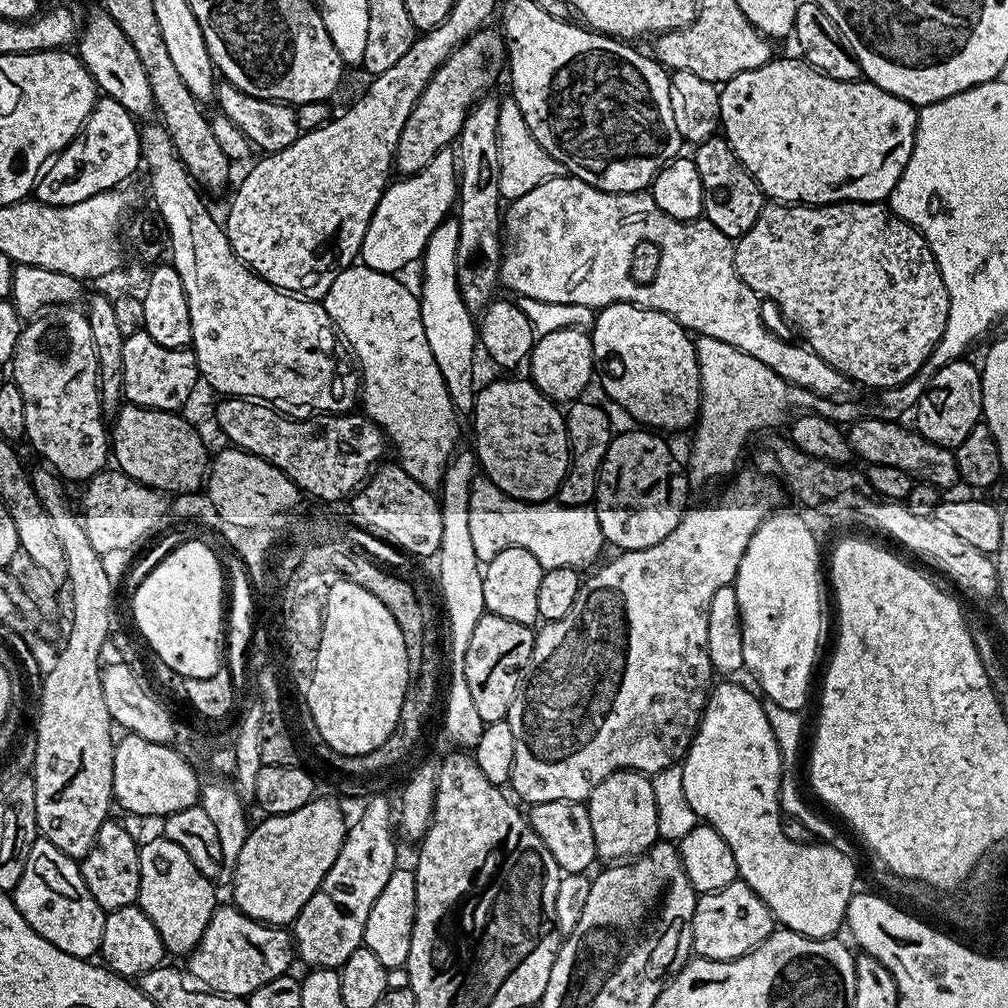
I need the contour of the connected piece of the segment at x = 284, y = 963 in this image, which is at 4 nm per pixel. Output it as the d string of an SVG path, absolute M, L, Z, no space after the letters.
M217 906L198 946L187 957L186 968L191 979L209 992L221 992L227 996L251 996L258 986L266 986L266 982L274 982L274 978L285 975L294 964L294 937L287 927L274 924L263 924L260 920L242 914L235 906Z

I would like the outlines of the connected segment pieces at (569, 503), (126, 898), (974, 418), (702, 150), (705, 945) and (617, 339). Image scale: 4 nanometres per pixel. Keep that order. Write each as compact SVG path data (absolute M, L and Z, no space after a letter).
M581 398L567 405L564 425L568 427L568 472L556 491L555 499L568 508L583 508L596 499L602 462L614 435L612 420L606 409L591 404L588 398Z
M109 818L98 830L96 844L79 861L80 873L86 882L86 890L98 902L104 913L122 906L136 904L140 899L140 844L115 818Z
M967 359L952 360L946 366L935 369L932 381L927 381L919 404L914 409L915 431L930 442L945 446L955 446L970 434L975 424L982 420L981 369L967 364Z
M723 135L711 136L695 145L694 159L698 166L698 178L702 178L704 191L703 219L709 220L722 234L726 234L733 242L740 239L754 222L758 222L758 214L764 208L766 197L760 190L760 184L748 173L746 166L738 162L734 150L728 145Z
M736 879L722 890L697 895L692 915L692 950L706 960L733 960L753 952L774 931L774 917L766 902L750 890L742 879Z
M611 304L605 308L599 309L595 313L594 323L590 329L592 337L592 349L594 350L594 369L595 375L598 377L598 384L604 387L604 392L617 404L620 408L625 408L634 419L637 425L643 426L648 430L659 430L661 433L676 432L679 428L691 429L697 423L698 413L700 411L700 371L698 370L698 362L696 361L696 346L693 337L675 320L661 312L655 312L649 308L639 308L637 304Z

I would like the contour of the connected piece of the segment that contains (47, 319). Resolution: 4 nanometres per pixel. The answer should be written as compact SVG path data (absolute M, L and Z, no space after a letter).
M56 306L35 318L29 319L21 327L16 343L16 353L12 355L11 379L22 390L26 402L25 437L32 439L32 448L41 456L43 463L65 481L87 482L105 471L110 460L110 432L100 411L100 371L98 358L94 354L94 342L90 334L90 322L83 311L76 306Z

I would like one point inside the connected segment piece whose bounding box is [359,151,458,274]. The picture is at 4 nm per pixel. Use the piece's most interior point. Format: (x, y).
(410, 209)

